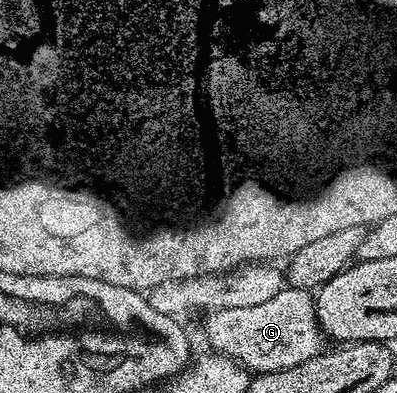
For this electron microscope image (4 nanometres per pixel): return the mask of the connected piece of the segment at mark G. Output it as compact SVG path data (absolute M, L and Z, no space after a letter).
M283 286L268 302L257 306L207 311L206 340L219 356L229 356L254 374L279 372L308 362L324 351L316 300L309 291Z

